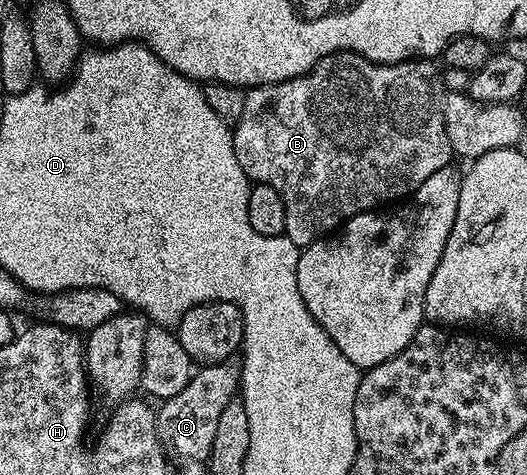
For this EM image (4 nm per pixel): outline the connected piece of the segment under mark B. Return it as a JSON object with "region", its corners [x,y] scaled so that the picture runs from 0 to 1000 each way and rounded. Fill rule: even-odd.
{"region":[[[626,112],[615,124],[602,128],[577,158],[514,179],[484,179],[465,189],[463,234],[440,272],[448,335],[455,335],[455,352],[463,352],[467,371],[476,383],[514,389],[524,394],[524,402],[531,402],[531,419],[539,419],[543,446],[539,497],[554,503],[554,512],[569,520],[590,516],[605,499],[620,497],[628,486],[639,484],[660,459],[676,455],[677,448],[698,448],[719,436],[761,425],[787,406],[797,385],[812,377],[812,368],[822,368],[827,360],[835,360],[835,352],[856,345],[858,324],[850,301],[850,276],[843,276],[835,204],[833,198],[824,198],[824,168],[827,173],[833,168],[835,145],[824,137],[829,135],[816,124],[761,128],[750,137],[713,137],[708,128],[674,112]]]}

